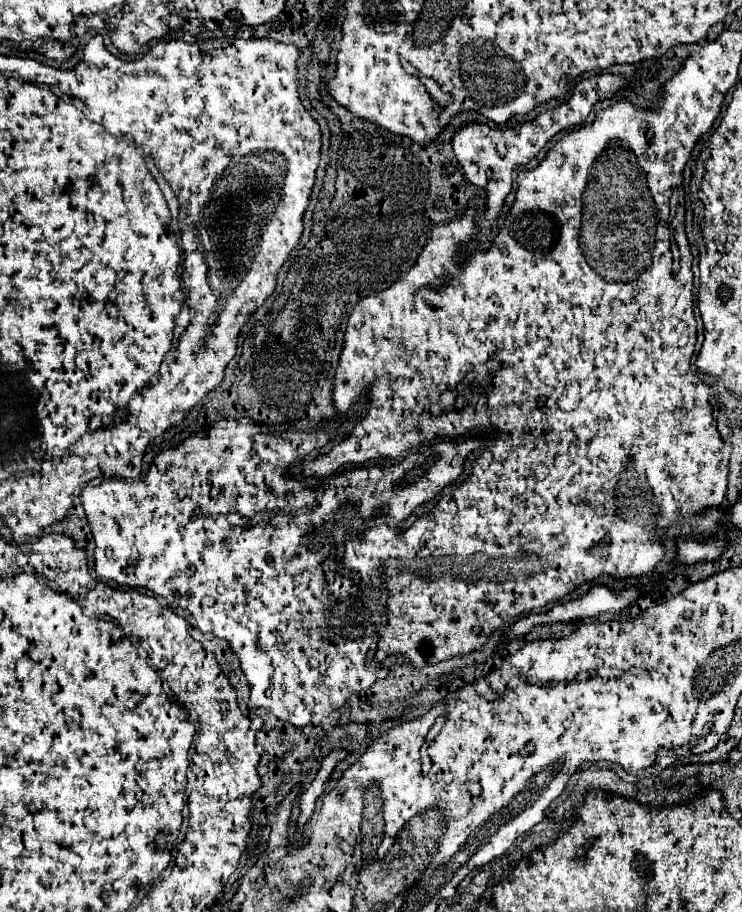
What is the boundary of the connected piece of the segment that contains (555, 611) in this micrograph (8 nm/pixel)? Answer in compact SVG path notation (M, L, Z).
M593 587L587 595L563 603L563 605L555 605L551 611L547 613L539 613L539 615L529 615L525 619L519 619L517 623L513 623L507 631L507 637L521 637L525 635L533 625L539 623L551 623L551 621L575 621L575 619L585 619L585 617L595 617L599 613L619 613L625 607L629 607L643 591L621 591L621 593L613 593L607 587Z

